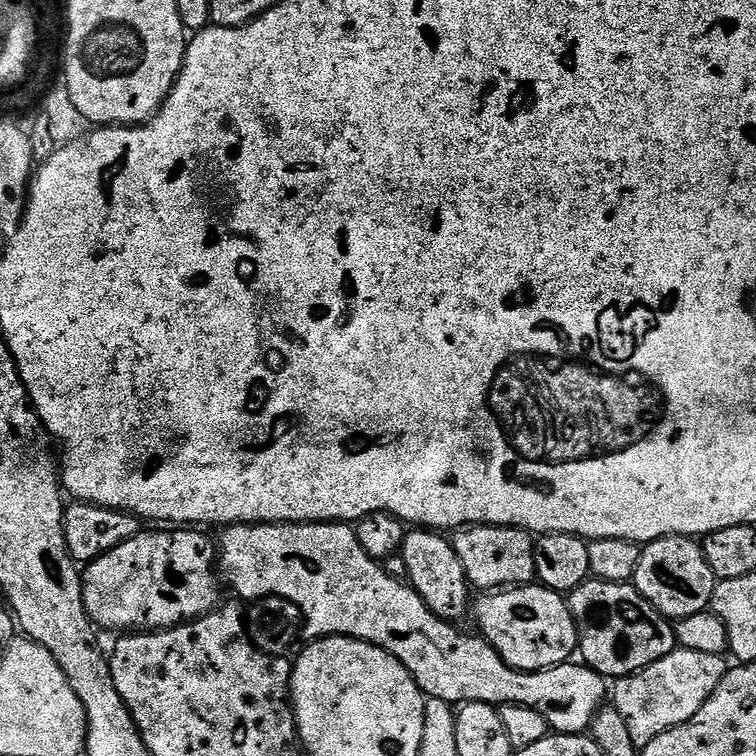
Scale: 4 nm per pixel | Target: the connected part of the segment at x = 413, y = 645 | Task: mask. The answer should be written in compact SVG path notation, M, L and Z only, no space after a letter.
M351 523L234 524L221 532L224 533L220 540L218 536L218 572L227 587L229 584L248 602L277 596L298 606L305 641L320 640L324 636L349 636L386 650L406 666L425 697L441 699L451 706L474 702L493 706L526 706L530 710L538 710L553 733L566 736L587 733L592 727L592 719L605 703L605 677L593 668L580 662L569 662L544 668L541 672L519 672L509 666L487 640L475 635L463 636L455 623L439 620L414 589L403 579L386 574L383 563L372 560L370 554L358 546L356 529Z

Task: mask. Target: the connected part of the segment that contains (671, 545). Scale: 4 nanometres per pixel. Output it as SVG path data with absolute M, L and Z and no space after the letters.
M667 536L643 545L634 587L642 598L646 598L646 602L650 602L650 606L654 606L654 610L664 615L665 620L675 622L682 618L690 618L690 614L709 611L717 583L714 570L710 570L710 564L704 557L703 547L693 537Z

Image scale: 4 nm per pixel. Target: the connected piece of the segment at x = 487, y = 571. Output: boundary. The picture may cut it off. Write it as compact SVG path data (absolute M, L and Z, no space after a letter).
M473 524L461 528L451 537L458 562L466 574L469 585L480 590L507 590L527 586L536 580L533 533L523 528L503 528L493 524Z

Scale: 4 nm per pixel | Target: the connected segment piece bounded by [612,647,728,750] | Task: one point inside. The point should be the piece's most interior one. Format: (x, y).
(666, 694)

